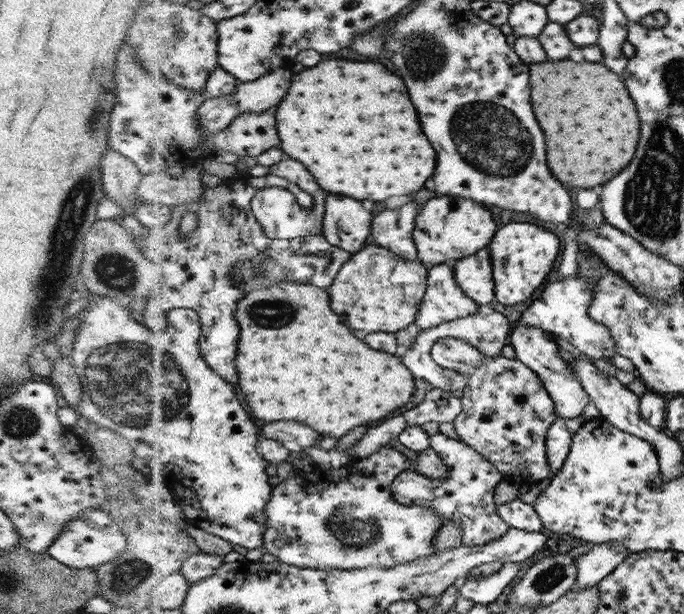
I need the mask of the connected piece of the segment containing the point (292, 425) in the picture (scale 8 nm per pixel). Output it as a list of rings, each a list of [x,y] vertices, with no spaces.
[[[280,420],[267,423],[263,428],[263,437],[284,443],[295,455],[300,455],[307,448],[316,446],[320,438],[324,438],[314,428],[294,422],[294,420]]]

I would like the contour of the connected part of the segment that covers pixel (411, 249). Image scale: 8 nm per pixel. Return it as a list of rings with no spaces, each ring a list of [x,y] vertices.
[[[408,202],[396,210],[386,210],[374,220],[374,240],[384,248],[396,250],[402,258],[416,260],[416,246],[412,240],[416,204]]]

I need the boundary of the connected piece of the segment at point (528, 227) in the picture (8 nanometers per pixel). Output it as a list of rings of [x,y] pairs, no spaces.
[[[532,220],[528,224],[502,224],[491,244],[488,250],[492,252],[492,262],[496,262],[496,298],[506,306],[528,300],[546,282],[546,276],[550,274],[554,262],[557,262],[556,256],[560,252],[558,236],[548,232],[546,228],[538,228],[538,224]]]

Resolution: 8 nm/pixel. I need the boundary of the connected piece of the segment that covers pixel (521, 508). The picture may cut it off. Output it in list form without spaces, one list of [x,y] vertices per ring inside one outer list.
[[[520,498],[507,502],[498,508],[499,514],[512,525],[512,528],[525,532],[543,532],[543,522],[532,503],[523,502]]]

